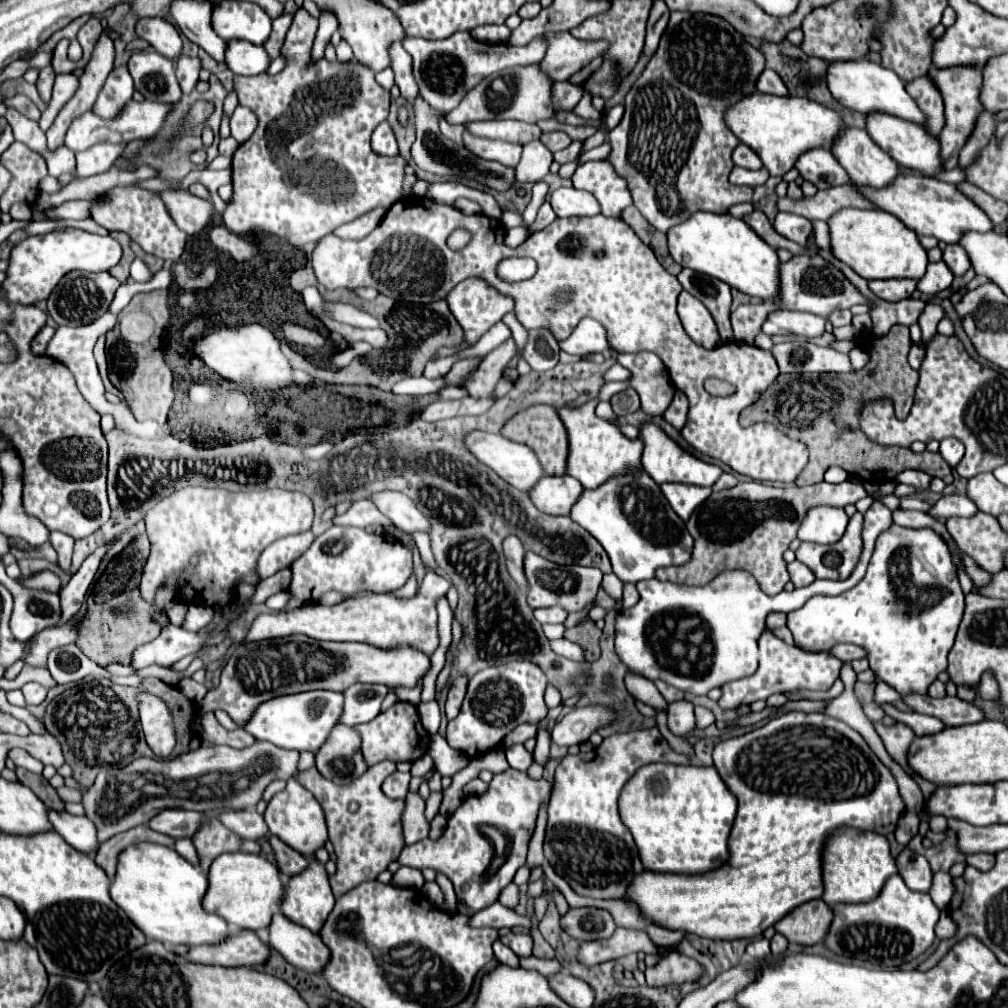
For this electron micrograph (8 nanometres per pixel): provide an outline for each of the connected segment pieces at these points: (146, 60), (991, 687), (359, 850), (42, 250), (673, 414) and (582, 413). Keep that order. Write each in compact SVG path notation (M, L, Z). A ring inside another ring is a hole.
M149 50L133 52L129 58L129 72L145 100L153 102L179 102L181 86L175 76L175 62Z
M987 670L983 676L981 676L981 682L979 682L979 696L983 700L999 700L1001 694L999 694L999 684L995 680L995 674L991 670Z
M379 762L375 766L369 766L363 776L353 780L353 784L341 786L323 778L317 768L309 768L297 774L297 780L305 784L305 788L317 798L325 812L329 840L337 854L337 870L333 876L329 876L335 898L341 898L345 892L353 890L361 882L375 880L379 872L387 870L389 862L397 860L401 848L405 846L401 834L401 812L405 802L389 800L381 790L383 780L395 770L395 762ZM351 804L357 804L355 812L349 810Z
M69 228L65 232L29 236L11 250L7 280L3 282L5 296L11 302L35 304L37 300L45 300L49 292L57 286L57 280L61 280L67 272L71 270L101 272L113 268L119 260L121 260L121 244L109 234L99 236L99 234L89 234L83 230Z
M675 392L675 398L673 402L669 404L669 408L665 410L663 418L675 428L675 430L681 430L683 424L685 424L685 418L687 418L687 396L683 392Z
M589 400L581 408L561 408L559 416L569 434L569 460L567 460L567 474L577 478L583 488L593 490L611 480L613 476L623 474L641 474L641 454L643 454L643 440L635 438L629 440L621 434L621 430L595 414L595 400Z

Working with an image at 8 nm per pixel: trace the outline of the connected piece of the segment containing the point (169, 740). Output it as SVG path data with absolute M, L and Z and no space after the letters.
M139 694L137 702L139 702L141 724L143 724L143 732L149 748L153 750L155 756L169 758L169 754L177 744L173 714L169 706L153 694Z

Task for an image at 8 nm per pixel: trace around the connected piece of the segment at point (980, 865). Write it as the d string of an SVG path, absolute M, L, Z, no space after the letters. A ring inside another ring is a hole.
M975 854L975 856L969 856L967 864L975 866L981 872L989 872L993 868L993 864L995 864L995 856L993 854Z

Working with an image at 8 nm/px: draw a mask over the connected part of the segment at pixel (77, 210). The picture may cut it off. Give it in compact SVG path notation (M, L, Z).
M70 200L45 213L48 218L84 220L90 217L91 206L94 204L97 203L90 200Z

